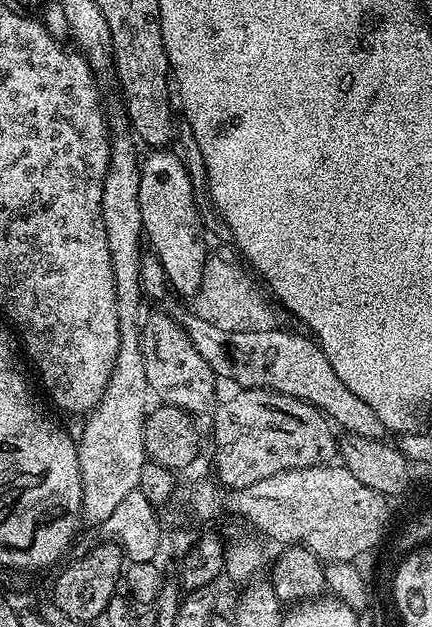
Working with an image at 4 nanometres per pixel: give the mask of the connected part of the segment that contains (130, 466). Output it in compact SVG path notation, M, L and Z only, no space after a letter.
M116 108L113 114L111 111L110 130L110 160L106 180L102 184L100 219L106 228L106 244L110 248L110 264L114 268L120 347L100 403L83 419L84 431L78 434L76 447L82 472L82 518L85 523L95 524L101 524L113 515L114 508L139 487L142 468L146 464L144 421L150 409L150 391L141 346L140 242L142 246L144 238L142 208L138 208L141 159L138 154L136 158L137 143L129 133L128 115L123 109Z

